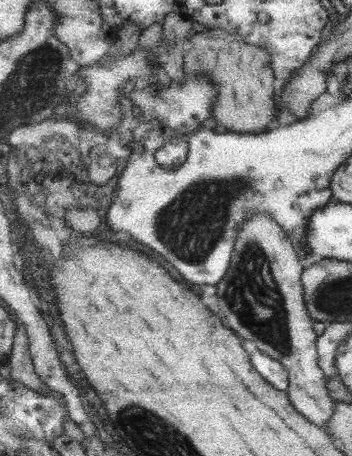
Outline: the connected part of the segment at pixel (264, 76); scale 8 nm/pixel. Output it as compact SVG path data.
M195 22L193 32L191 33L191 47L186 53L184 71L189 73L189 76L201 76L207 74L211 80L218 85L219 99L217 105L213 109L213 115L217 123L221 123L228 131L239 133L261 133L274 127L277 112L275 107L275 83L276 74L273 73L271 54L257 45L245 42L245 39L237 37L235 41L217 40L217 37L209 37L205 35L205 31L209 31L213 27L208 27L201 22Z

